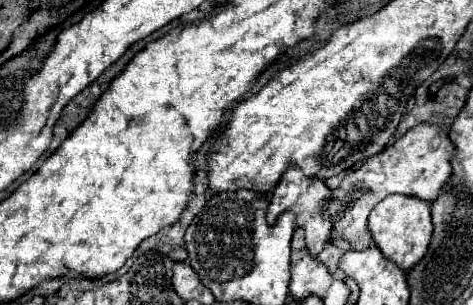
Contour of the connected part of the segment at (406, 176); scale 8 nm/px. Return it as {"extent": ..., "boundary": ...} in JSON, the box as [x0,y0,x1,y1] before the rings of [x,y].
{"extent":[327,124,453,250],"boundary":[[[417,124],[407,134],[403,134],[399,140],[395,140],[383,154],[377,154],[369,160],[365,160],[359,168],[349,172],[337,186],[337,190],[331,190],[327,212],[331,216],[331,242],[337,238],[343,238],[351,244],[353,250],[369,248],[371,236],[367,234],[367,218],[369,212],[389,194],[405,194],[415,196],[425,202],[433,202],[439,192],[445,188],[449,176],[451,176],[451,158],[453,154],[453,142],[449,140],[439,126],[431,124]]]}

